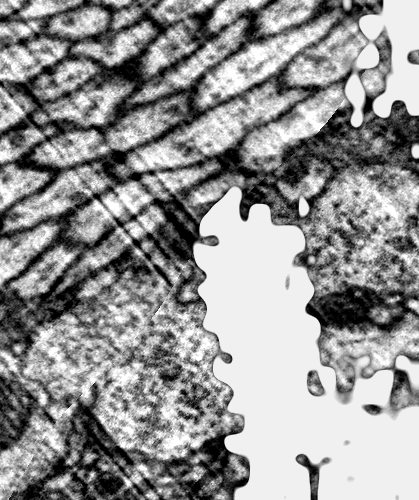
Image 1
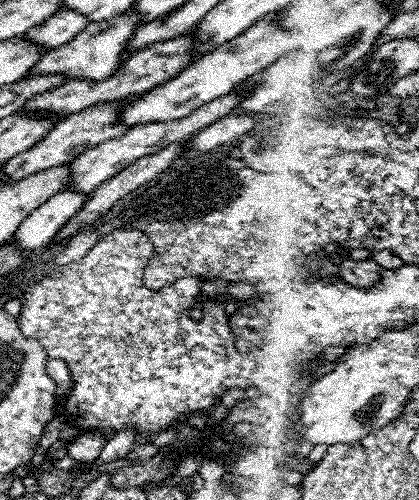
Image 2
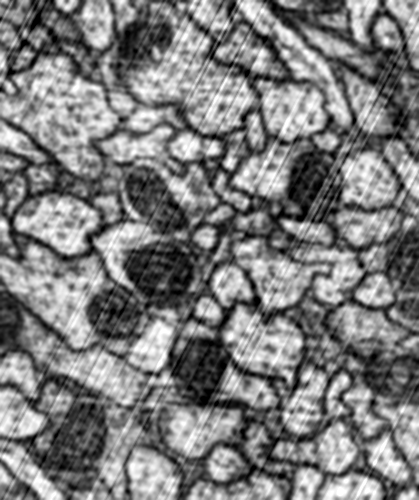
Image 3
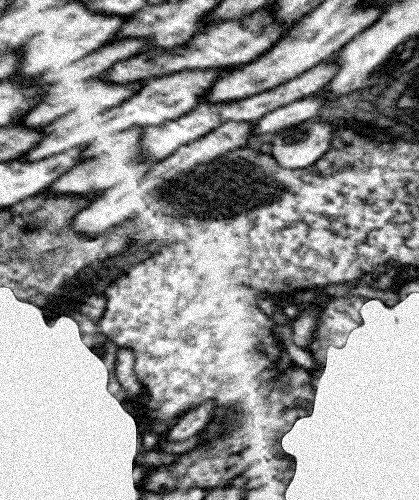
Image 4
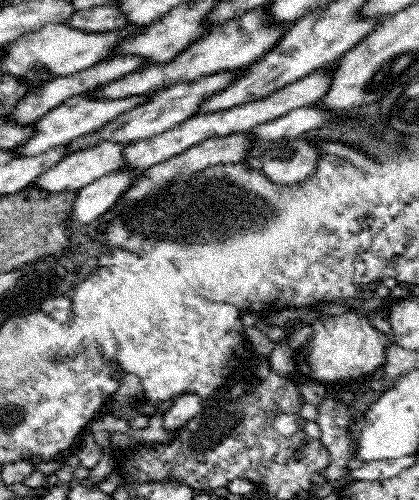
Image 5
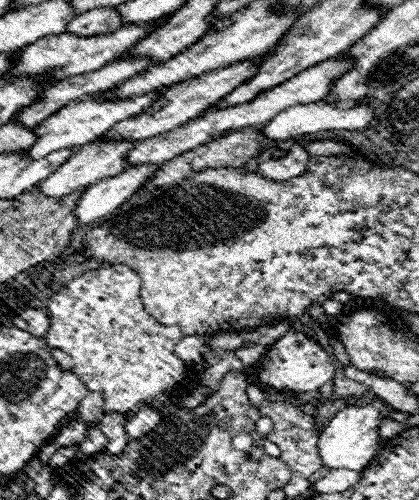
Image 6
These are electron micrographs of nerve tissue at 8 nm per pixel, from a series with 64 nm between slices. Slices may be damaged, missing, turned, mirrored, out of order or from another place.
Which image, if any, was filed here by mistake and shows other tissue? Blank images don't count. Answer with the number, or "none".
3

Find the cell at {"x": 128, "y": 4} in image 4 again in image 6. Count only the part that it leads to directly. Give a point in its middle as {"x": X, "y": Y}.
{"x": 101, "y": 22}

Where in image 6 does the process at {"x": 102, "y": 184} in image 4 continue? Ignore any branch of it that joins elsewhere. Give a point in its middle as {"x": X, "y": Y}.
{"x": 93, "y": 163}

